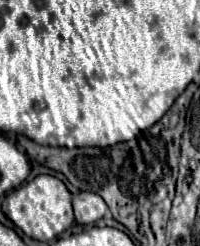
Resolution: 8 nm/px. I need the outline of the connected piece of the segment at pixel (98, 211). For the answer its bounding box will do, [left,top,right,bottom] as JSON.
[73,192,107,224]

